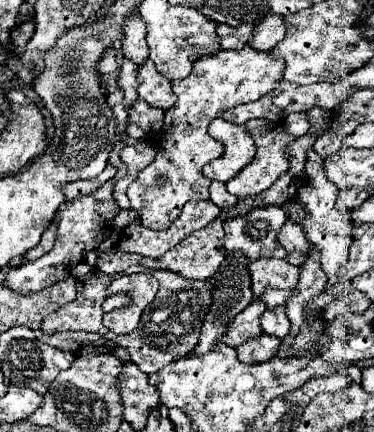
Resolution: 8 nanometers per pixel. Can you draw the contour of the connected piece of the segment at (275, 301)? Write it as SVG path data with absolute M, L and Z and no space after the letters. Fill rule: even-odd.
M268 289L266 293L254 297L256 301L264 303L266 309L274 309L278 305L286 305L286 301L294 295L294 289L288 289L288 291L280 291L280 289Z

